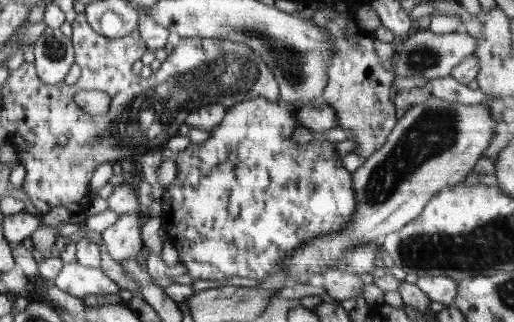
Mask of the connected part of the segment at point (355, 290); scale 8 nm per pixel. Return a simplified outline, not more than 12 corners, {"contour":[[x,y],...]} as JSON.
{"contour":[[328,268],[324,288],[336,300],[362,295],[364,283],[346,269]]}

